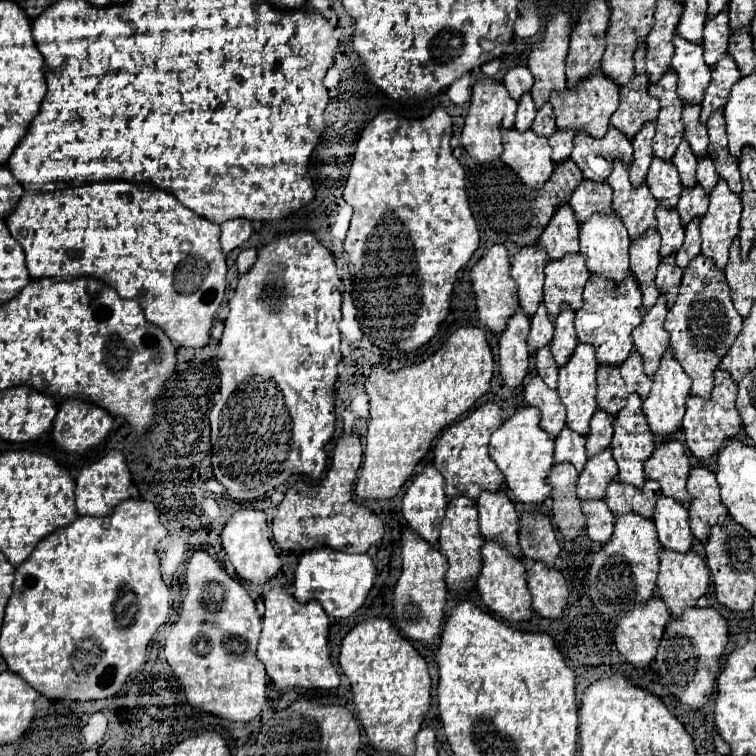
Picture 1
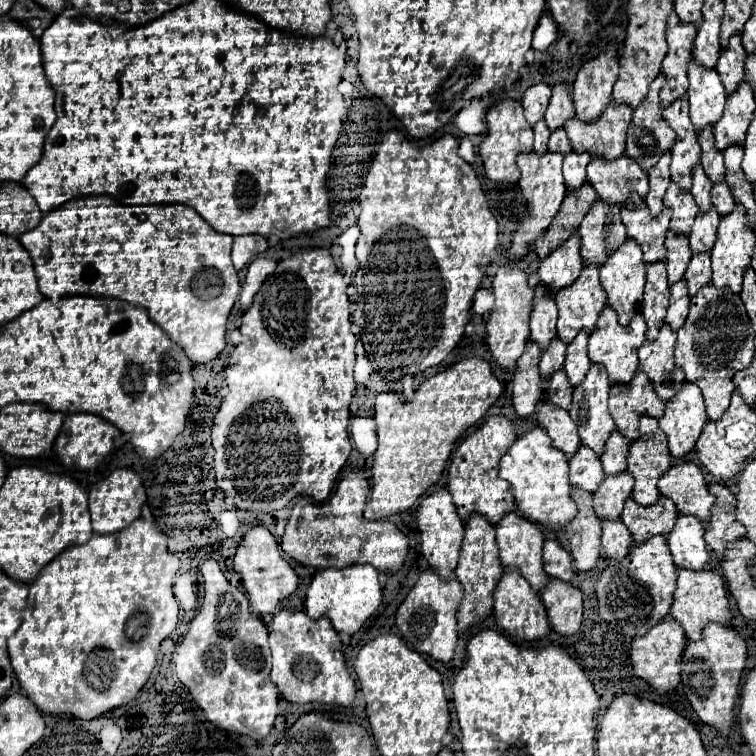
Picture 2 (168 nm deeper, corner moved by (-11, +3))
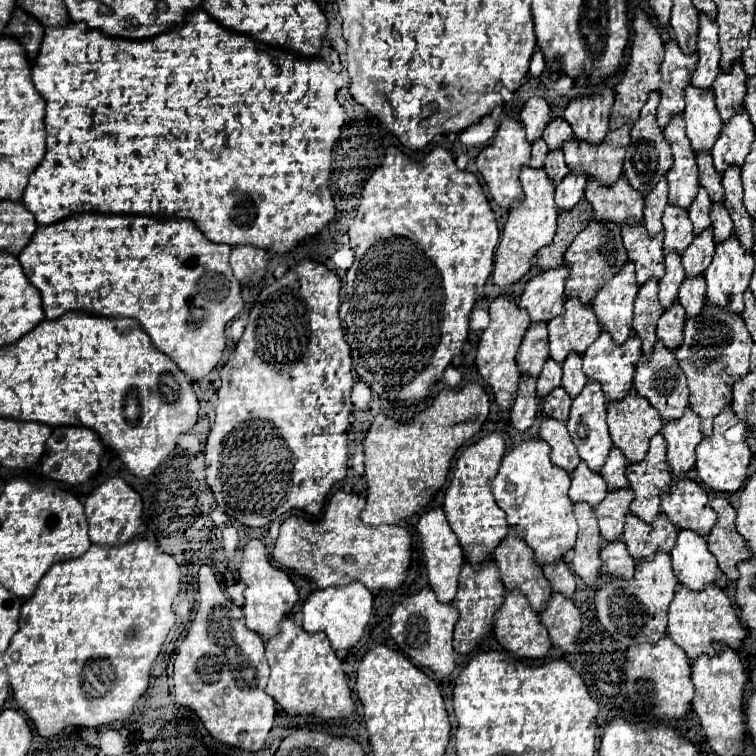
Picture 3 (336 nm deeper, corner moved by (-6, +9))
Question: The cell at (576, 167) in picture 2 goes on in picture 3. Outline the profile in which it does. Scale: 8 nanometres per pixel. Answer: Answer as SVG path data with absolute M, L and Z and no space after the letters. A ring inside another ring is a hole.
M569 172L555 188L555 202L559 210L573 208L581 198L583 198L583 188L585 188L587 176L585 174L575 174Z

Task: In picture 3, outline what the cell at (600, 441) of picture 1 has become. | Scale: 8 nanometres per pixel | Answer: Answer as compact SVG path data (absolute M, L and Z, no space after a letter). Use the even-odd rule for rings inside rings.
M613 446L607 456L607 462L603 464L599 474L603 476L603 480L607 482L609 488L623 488L623 486L629 486L629 482L625 478L625 466L627 466L627 458L623 456L623 452L617 446Z

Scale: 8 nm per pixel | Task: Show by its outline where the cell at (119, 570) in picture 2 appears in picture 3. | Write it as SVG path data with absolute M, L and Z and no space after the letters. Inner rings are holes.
M135 536L133 540L129 540L125 544L119 544L119 546L99 546L99 544L91 544L91 548L83 556L71 558L71 560L65 560L65 562L57 562L57 564L53 564L49 568L49 572L41 578L39 586L35 588L33 596L29 596L27 600L23 600L21 618L19 618L19 630L11 638L11 644L5 650L5 654L3 654L3 660L5 660L7 672L9 672L9 682L11 682L11 688L13 688L15 702L35 722L37 732L41 736L55 736L61 730L65 730L67 726L97 728L97 726L103 726L103 724L111 724L115 720L125 720L125 718L129 718L133 714L137 700L143 696L143 692L149 686L149 670L151 670L151 664L159 656L161 646L163 646L169 630L175 624L173 598L179 592L179 578L181 578L181 574L179 574L179 564L175 562L175 558L171 554L161 552L155 542L149 542L143 536Z

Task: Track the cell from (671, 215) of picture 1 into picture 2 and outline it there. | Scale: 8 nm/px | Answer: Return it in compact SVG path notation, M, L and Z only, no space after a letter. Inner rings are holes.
M668 230L666 234L666 266L668 266L668 284L676 284L678 280L684 278L684 272L688 268L688 258L692 258L688 238L686 236L676 236Z

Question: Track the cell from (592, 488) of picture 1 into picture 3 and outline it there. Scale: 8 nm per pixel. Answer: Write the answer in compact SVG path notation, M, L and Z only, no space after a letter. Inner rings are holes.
M617 488L617 490L607 490L605 500L601 500L595 506L595 516L601 528L601 536L609 542L619 540L623 532L623 522L625 514L629 514L629 504L633 500L633 490L631 488Z

